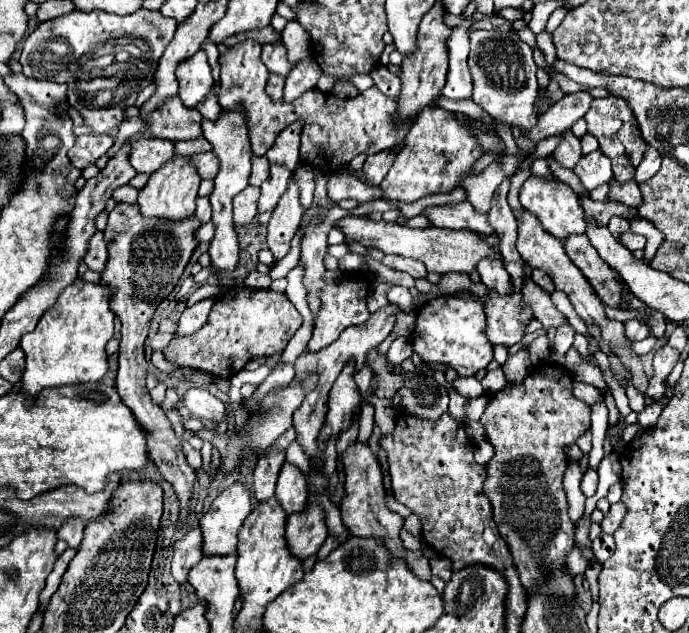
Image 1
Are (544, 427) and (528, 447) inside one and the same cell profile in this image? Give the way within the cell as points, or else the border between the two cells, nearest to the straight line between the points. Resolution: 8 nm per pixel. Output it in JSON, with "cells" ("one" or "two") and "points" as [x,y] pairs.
{"cells":"one","points":[[535,433]]}

